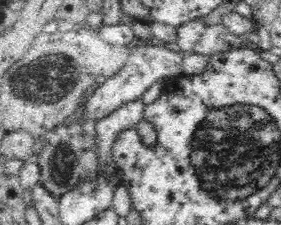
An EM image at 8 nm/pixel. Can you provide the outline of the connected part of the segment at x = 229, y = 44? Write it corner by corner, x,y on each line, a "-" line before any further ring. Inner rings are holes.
223,24
210,25
195,43
194,53
211,56
246,46
260,45
263,41
264,36
258,30
237,35
231,33

